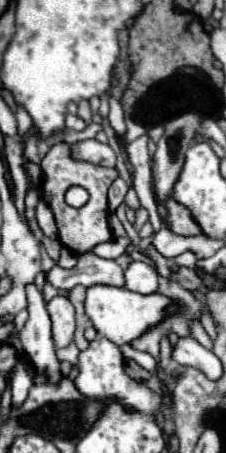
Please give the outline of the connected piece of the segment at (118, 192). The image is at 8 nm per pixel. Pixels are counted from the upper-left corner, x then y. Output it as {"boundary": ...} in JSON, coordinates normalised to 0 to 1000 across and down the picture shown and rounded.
{"boundary":[[[518,391],[518,395],[500,400],[500,408],[491,408],[491,417],[482,417],[482,466],[509,466],[518,453],[544,448],[562,417],[571,417],[571,408],[562,408],[535,391]]]}

